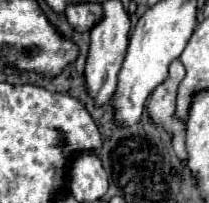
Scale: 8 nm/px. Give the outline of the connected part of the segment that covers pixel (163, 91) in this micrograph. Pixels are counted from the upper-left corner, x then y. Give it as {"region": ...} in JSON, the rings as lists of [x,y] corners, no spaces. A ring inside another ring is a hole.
{"region":[[[173,61],[169,67],[169,77],[153,91],[149,97],[149,117],[157,123],[161,123],[173,137],[173,149],[179,157],[179,161],[187,163],[187,151],[185,151],[185,125],[175,117],[175,97],[177,87],[181,79],[185,77],[185,69],[181,61]]]}

